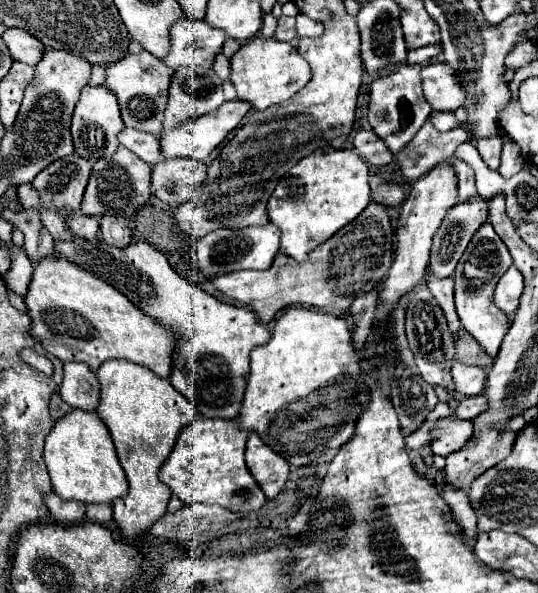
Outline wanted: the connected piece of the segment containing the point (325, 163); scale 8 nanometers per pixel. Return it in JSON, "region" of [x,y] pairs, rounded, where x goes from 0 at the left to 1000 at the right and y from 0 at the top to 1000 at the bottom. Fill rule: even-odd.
{"region":[[[634,251],[626,261],[576,261],[554,272],[513,312],[498,336],[498,366],[520,390],[520,427],[569,440],[572,427],[610,406],[628,386],[662,369],[688,342],[684,278],[658,251]]]}

